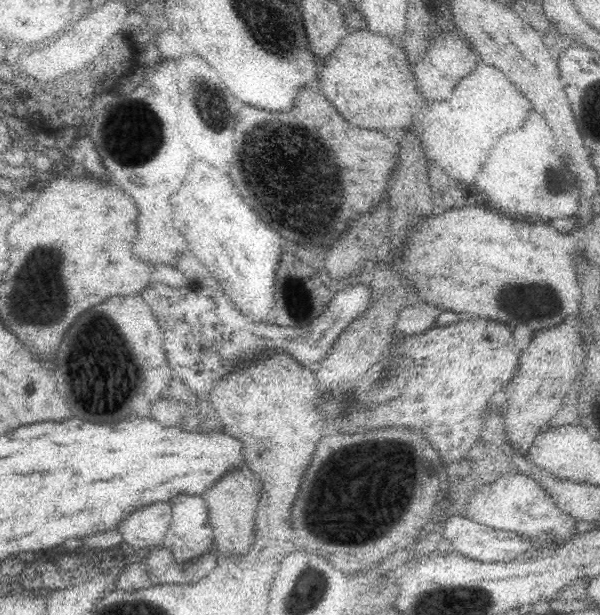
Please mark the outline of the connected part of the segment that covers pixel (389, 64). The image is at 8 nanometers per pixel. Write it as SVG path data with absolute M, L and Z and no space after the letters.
M349 31L338 48L324 59L316 87L351 125L398 134L400 130L396 126L406 126L408 116L412 122L414 110L426 106L426 98L418 94L418 82L410 70L410 60L406 58L405 47L408 45L407 40L388 34Z

